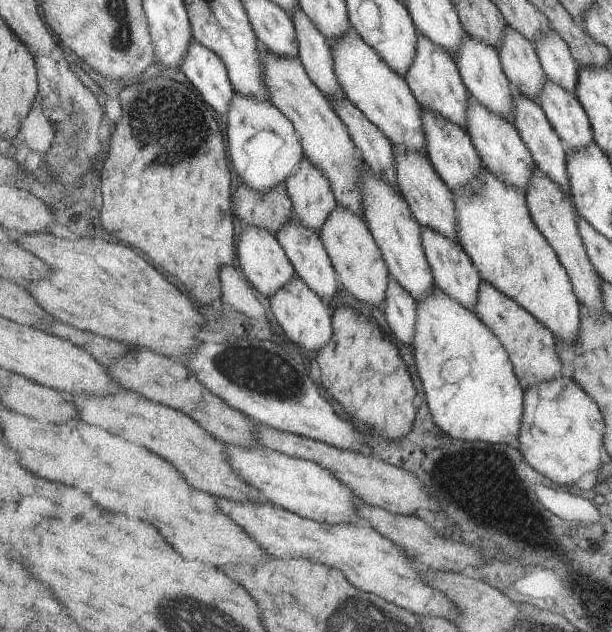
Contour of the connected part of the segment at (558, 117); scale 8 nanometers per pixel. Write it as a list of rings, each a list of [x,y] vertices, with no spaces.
[[[545,79],[538,105],[566,151],[583,151],[594,141],[587,113],[583,111],[575,94]]]

